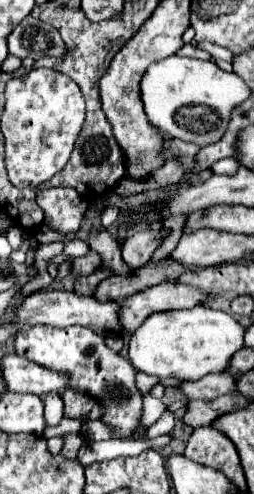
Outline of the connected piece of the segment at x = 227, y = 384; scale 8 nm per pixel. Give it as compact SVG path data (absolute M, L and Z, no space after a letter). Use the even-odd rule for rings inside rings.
M207 374L207 378L201 378L199 382L181 382L179 392L185 394L189 400L213 400L217 396L229 394L235 390L235 380L231 374Z

